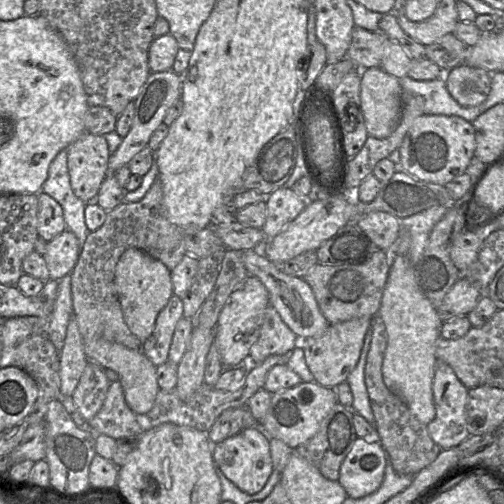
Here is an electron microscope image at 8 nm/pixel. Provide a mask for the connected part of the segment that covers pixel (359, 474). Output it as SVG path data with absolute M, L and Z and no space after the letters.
M358 437L341 465L338 481L345 489L348 497L353 499L363 498L376 492L381 487L386 464L387 453L380 442L367 442Z

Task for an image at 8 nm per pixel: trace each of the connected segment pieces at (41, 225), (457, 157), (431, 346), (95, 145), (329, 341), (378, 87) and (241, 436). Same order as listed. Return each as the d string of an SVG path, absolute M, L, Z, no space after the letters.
M44 192L38 195L37 232L39 237L50 241L66 229L63 209L51 196Z
M424 114L415 119L398 149L399 169L418 180L445 185L466 173L475 148L474 127L471 122L459 116Z
M404 255L392 258L378 315L387 332L387 347L382 365L384 384L407 405L417 420L428 425L436 417L432 382L437 363L436 342L444 322L420 290L415 266Z
M84 133L67 148L67 154L73 193L85 203L92 202L108 175L110 152L106 138Z
M356 318L337 324L330 324L320 336L306 338L304 356L315 382L322 387L335 389L347 380L355 369L364 344L365 335L371 326L372 318Z
M382 68L362 71L360 110L369 136L384 139L397 128L402 111L402 91L398 78Z
M261 426L245 428L238 434L214 444L213 460L228 480L249 495L260 492L274 471L270 453L270 437Z

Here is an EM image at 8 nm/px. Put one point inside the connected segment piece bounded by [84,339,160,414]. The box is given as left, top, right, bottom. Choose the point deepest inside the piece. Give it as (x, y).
(137, 374)

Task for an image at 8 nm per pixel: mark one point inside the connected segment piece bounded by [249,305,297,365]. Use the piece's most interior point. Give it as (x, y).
(276, 338)

